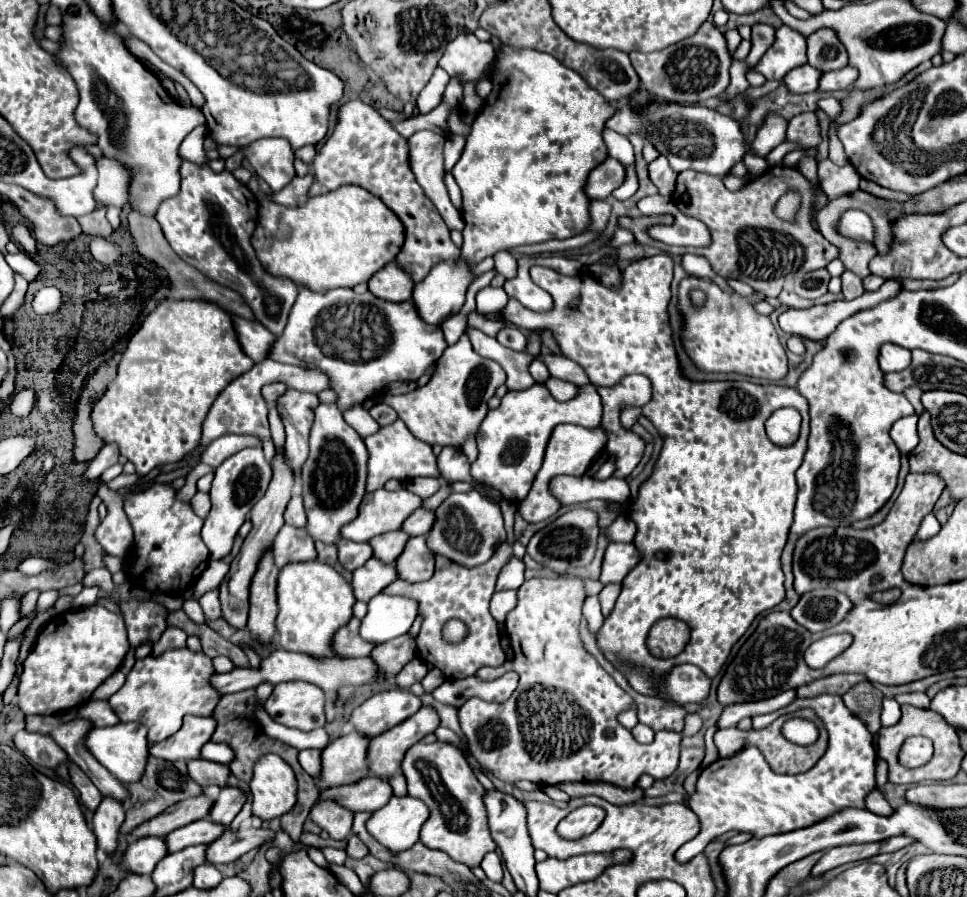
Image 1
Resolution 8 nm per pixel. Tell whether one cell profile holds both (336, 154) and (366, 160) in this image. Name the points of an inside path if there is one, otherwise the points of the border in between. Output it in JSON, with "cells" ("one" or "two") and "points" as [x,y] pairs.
{"cells":"one","points":[[349,159]]}

